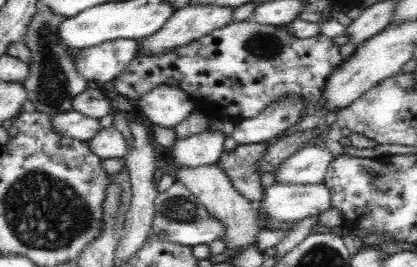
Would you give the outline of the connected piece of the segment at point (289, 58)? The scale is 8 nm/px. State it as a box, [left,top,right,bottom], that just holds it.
[114,19,343,122]

